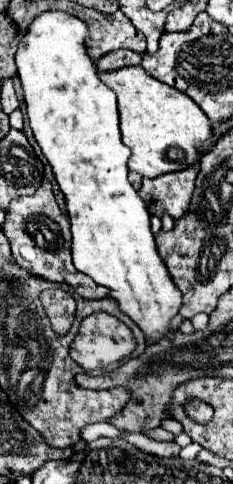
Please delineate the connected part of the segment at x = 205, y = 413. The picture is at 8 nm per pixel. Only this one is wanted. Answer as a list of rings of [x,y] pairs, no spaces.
[[[190,400],[190,402],[186,402],[186,414],[188,414],[194,422],[204,424],[204,422],[212,420],[214,410],[212,410],[206,402],[200,402],[200,400]]]

